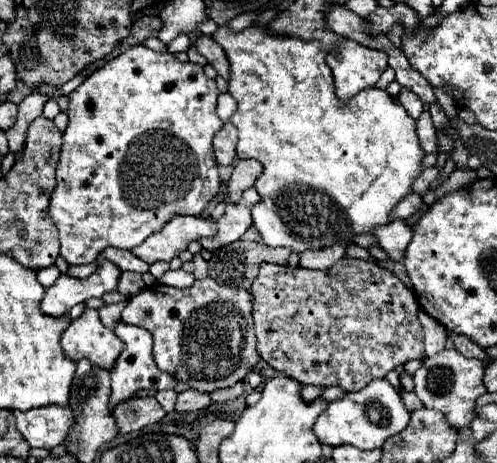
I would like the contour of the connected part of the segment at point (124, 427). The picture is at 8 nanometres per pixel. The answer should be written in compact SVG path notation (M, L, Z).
M143 396L143 398L131 398L117 404L113 408L113 416L117 422L119 434L127 434L159 422L165 416L165 410L155 398Z

